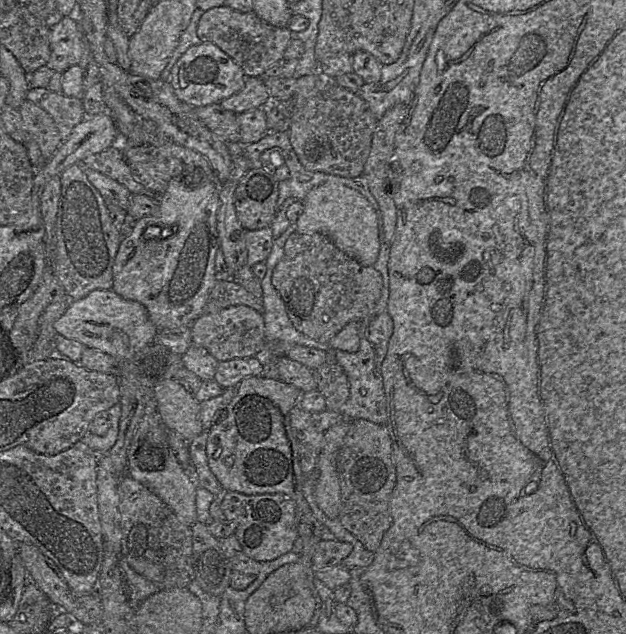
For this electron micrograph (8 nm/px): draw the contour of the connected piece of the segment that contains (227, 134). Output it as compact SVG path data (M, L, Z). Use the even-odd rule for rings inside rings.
M220 103L194 108L197 117L220 139L226 143L239 142L239 114L224 109Z

